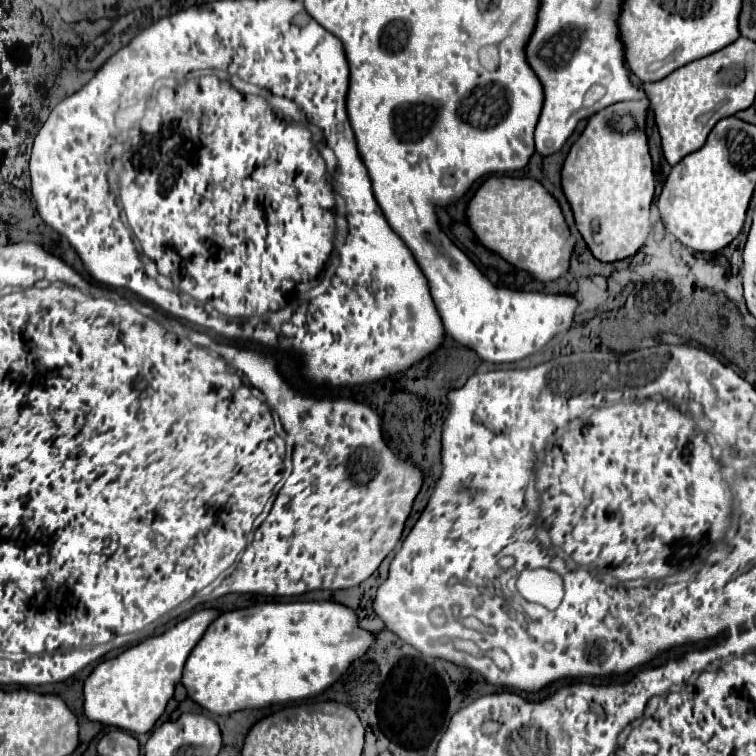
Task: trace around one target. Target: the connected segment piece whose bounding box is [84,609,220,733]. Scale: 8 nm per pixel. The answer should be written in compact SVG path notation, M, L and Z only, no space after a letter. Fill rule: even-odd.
M202 609L188 619L176 623L162 635L144 639L128 647L114 659L102 661L84 681L84 713L90 721L114 725L130 733L148 733L158 717L164 713L166 703L174 695L174 687L182 679L184 663L196 643L202 639L208 625L220 615L218 609Z

